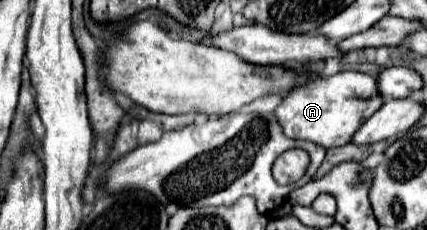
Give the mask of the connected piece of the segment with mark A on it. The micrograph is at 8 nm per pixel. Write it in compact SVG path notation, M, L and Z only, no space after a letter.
M337 72L333 76L315 76L305 86L287 92L275 108L275 118L287 138L309 140L323 148L345 146L357 128L383 104L375 88L375 78L361 72Z

